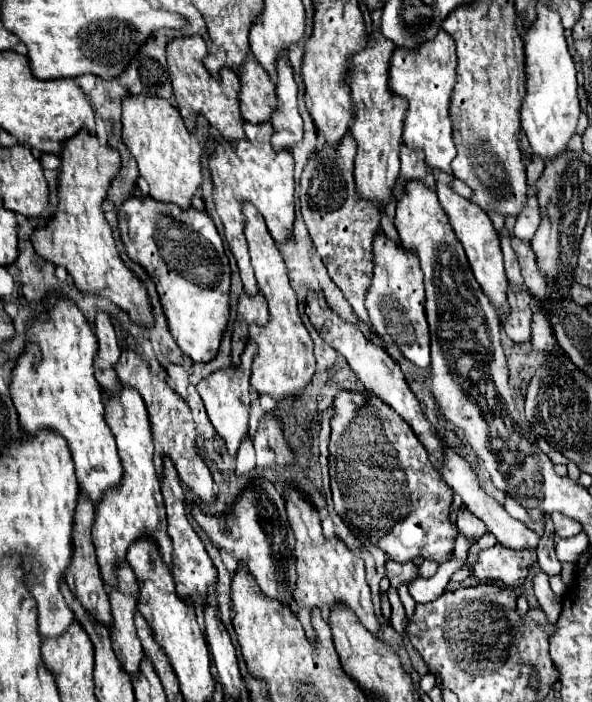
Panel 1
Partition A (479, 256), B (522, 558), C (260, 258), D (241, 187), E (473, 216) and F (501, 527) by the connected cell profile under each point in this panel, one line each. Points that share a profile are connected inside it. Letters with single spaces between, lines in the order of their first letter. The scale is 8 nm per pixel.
A E
B
C
D
F

